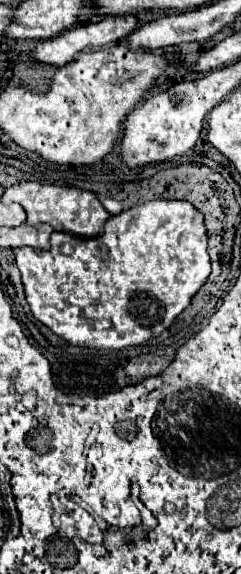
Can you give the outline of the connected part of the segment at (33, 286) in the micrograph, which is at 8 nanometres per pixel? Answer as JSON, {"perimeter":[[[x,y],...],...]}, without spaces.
{"perimeter":[[[154,200],[108,218],[102,236],[76,238],[68,232],[52,232],[50,250],[46,252],[28,246],[18,248],[16,266],[36,320],[74,346],[120,350],[158,336],[190,304],[210,274],[206,240],[204,216],[190,202]]]}

